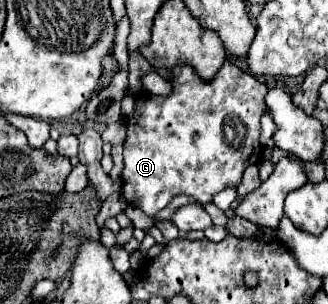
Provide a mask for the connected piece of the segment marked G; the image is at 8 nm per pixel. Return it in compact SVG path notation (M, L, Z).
M225 61L211 83L199 81L195 71L187 65L175 67L171 75L175 77L173 93L169 97L139 97L135 113L127 117L123 189L129 205L139 207L149 217L155 217L161 209L165 209L175 195L191 195L199 203L209 203L219 191L237 187L245 167L261 161L259 119L265 113L265 83L259 83L253 75L241 71L229 61Z

